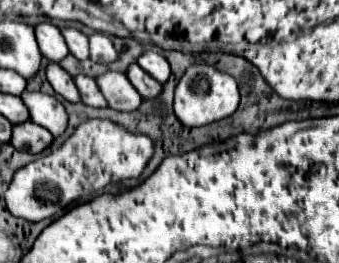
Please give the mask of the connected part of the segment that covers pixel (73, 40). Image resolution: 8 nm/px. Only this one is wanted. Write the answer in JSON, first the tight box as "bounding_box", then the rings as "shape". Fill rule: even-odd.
{"bounding_box":[61,27,89,59],"shape":[[[63,27],[61,33],[63,33],[65,41],[67,41],[67,47],[69,47],[71,55],[75,55],[77,59],[87,59],[89,57],[89,41],[87,41],[87,35],[83,35],[75,27]]]}

